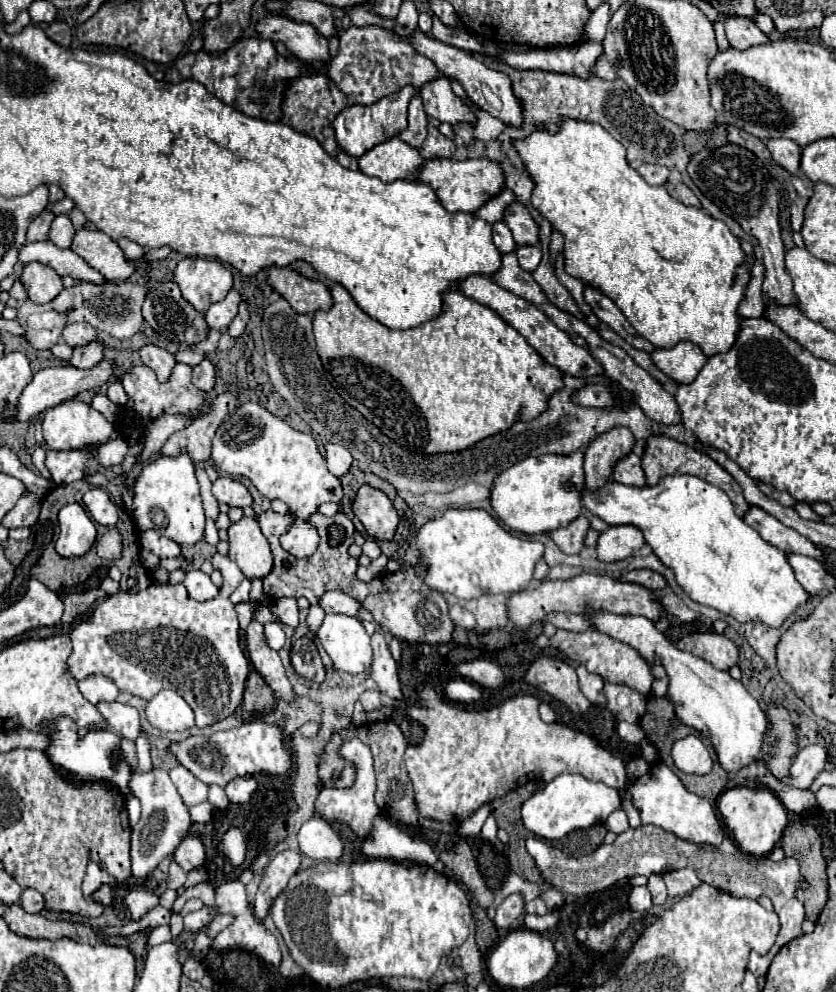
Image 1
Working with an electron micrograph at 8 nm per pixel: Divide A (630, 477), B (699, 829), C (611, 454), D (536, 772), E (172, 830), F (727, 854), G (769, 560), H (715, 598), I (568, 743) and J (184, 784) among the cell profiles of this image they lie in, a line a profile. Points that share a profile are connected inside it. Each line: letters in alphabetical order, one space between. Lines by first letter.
A
B
C
D I
E
F
G H
J

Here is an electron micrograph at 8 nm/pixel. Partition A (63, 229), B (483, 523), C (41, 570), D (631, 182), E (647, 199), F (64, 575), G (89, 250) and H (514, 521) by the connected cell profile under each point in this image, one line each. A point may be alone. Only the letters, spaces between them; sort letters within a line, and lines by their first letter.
A
B
C F
D E
G
H

